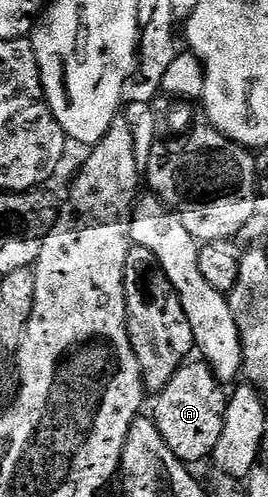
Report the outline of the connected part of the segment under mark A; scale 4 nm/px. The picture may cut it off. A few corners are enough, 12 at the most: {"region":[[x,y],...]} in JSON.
{"region":[[188,362],[155,397],[161,438],[188,466],[214,457],[228,393]]}

